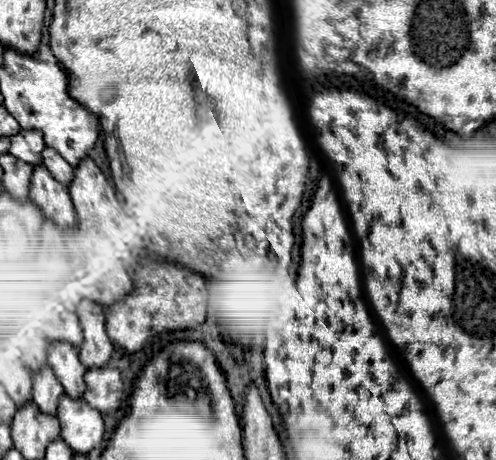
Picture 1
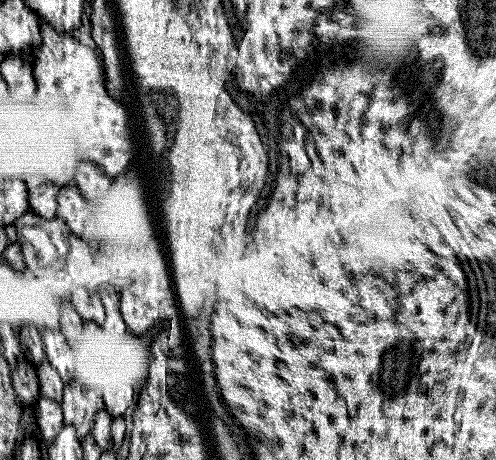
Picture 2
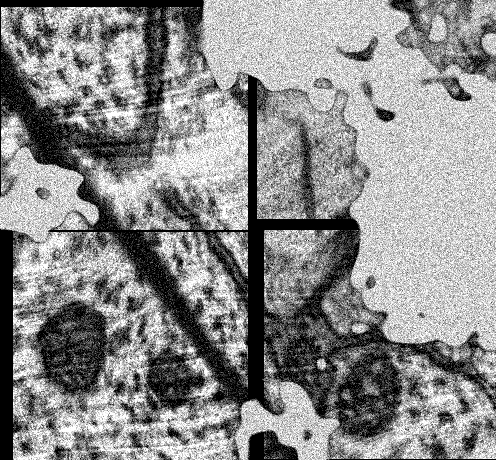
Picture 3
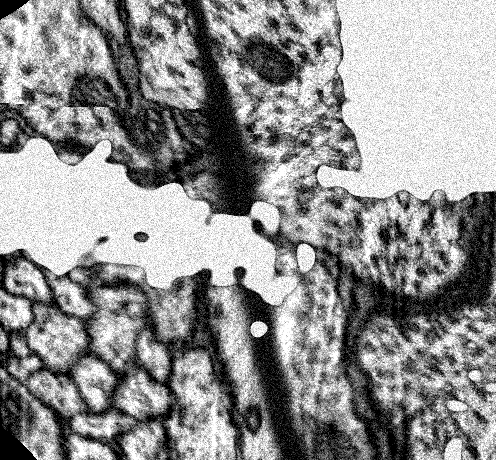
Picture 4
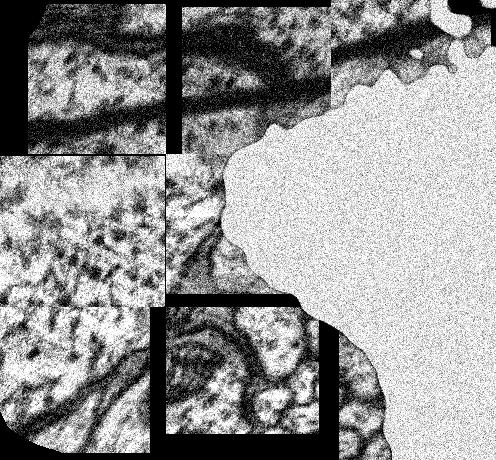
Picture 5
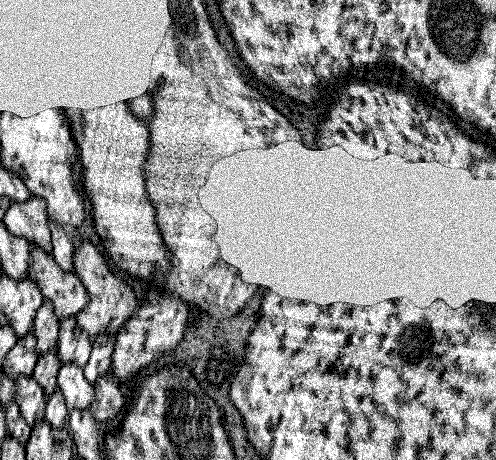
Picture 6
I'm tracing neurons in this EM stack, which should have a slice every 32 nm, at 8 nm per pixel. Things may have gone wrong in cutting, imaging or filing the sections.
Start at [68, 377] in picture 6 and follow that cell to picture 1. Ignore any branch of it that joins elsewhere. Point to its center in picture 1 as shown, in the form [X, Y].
[62, 359]

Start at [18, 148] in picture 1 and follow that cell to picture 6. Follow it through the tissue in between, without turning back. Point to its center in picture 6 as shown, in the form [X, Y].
[28, 219]

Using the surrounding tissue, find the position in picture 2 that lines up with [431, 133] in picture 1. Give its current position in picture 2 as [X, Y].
[434, 137]

